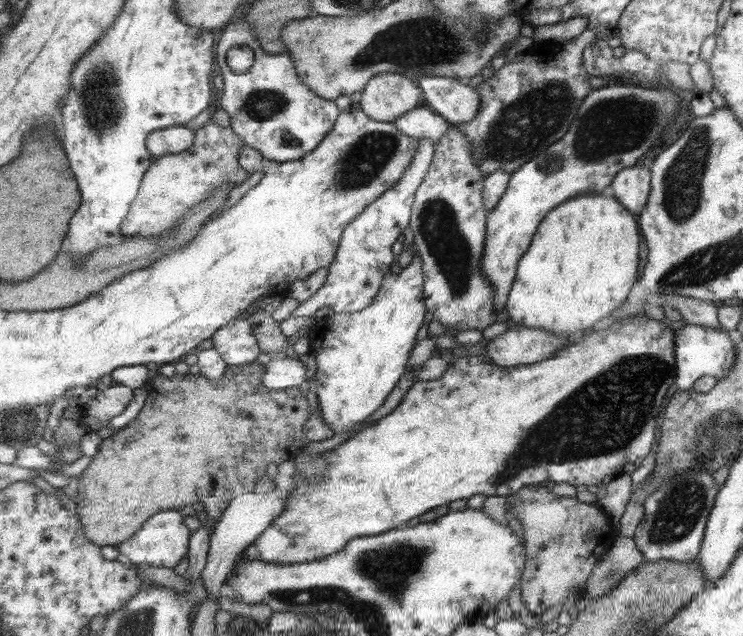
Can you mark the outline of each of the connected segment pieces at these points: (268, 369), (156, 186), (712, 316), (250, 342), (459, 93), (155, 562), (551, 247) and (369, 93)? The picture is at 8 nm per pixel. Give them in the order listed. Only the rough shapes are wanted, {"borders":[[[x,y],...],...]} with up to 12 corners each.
{"borders":[[[298,358],[271,359],[261,382],[269,390],[306,380]],[[207,121],[157,157],[120,232],[165,235],[221,183],[246,179],[244,142]],[[677,294],[663,304],[678,310],[686,324],[725,331],[713,304]],[[249,319],[217,329],[213,348],[229,366],[260,354]],[[418,80],[425,106],[449,125],[477,114],[479,93],[458,80]],[[179,511],[157,512],[116,545],[133,566],[173,568],[187,552]],[[615,197],[549,211],[517,264],[512,327],[577,335],[637,280]],[[381,73],[360,94],[361,112],[392,123],[419,102],[407,77]]]}

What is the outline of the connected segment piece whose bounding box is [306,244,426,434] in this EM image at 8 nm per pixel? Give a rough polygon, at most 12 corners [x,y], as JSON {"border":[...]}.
{"border":[[423,261],[306,335],[321,420],[355,430],[405,372]]}

